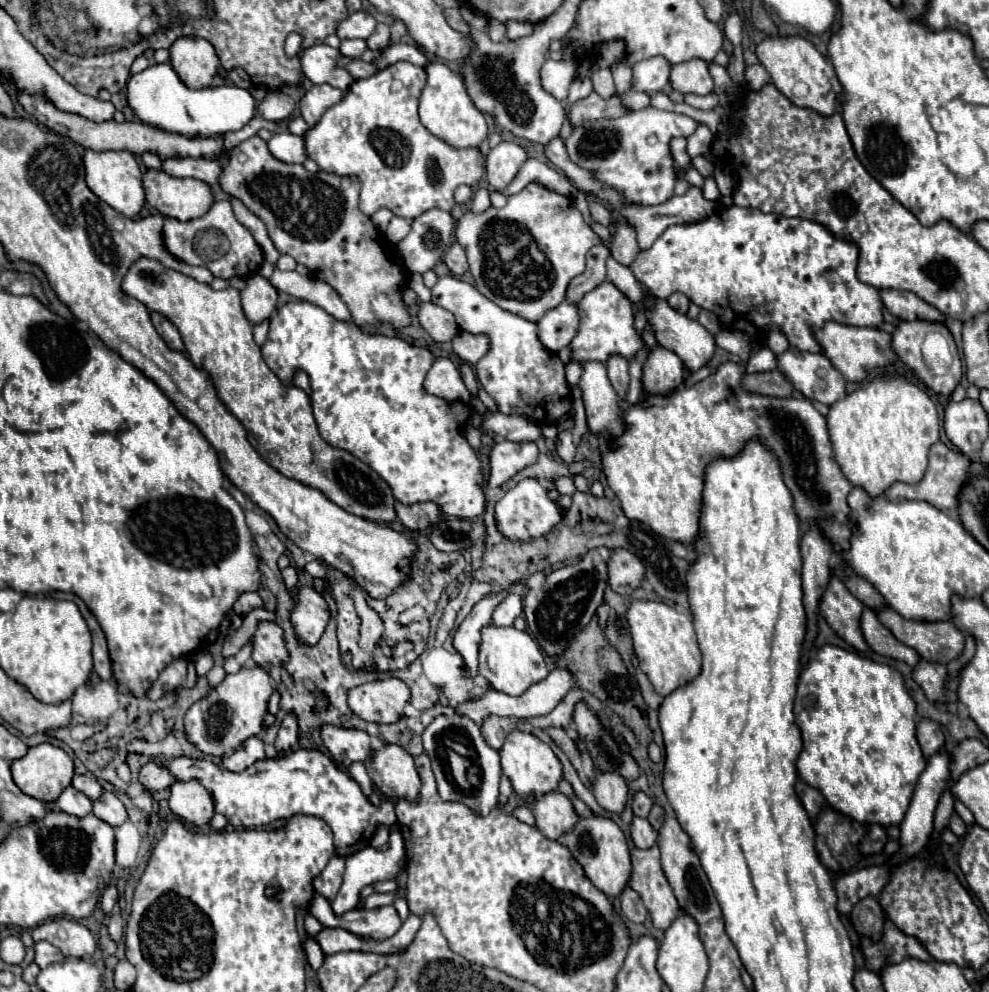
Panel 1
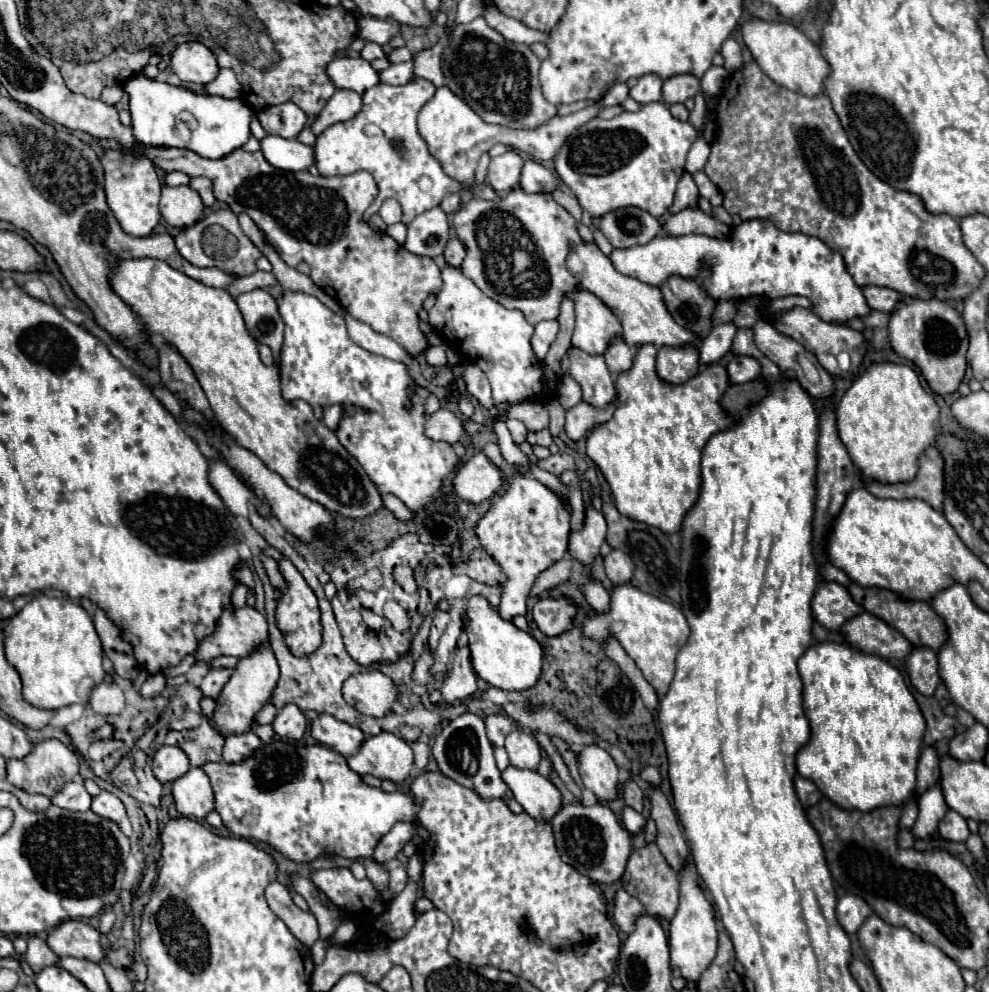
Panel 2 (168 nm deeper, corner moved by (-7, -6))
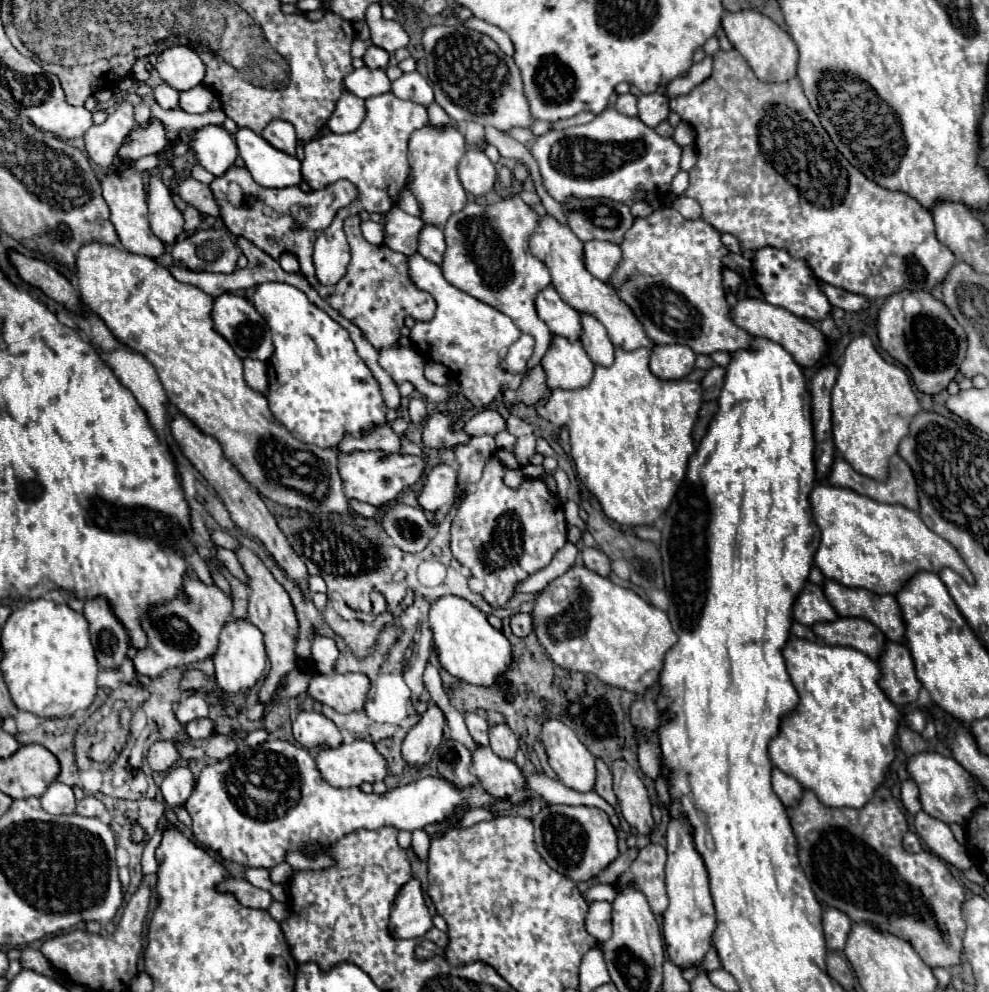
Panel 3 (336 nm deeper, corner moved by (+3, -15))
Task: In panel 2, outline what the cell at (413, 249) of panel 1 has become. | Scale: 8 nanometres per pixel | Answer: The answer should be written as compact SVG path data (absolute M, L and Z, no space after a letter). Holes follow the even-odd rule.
M433 207L417 215L407 225L405 249L415 255L425 257L443 255L447 241L449 241L449 221L441 207Z

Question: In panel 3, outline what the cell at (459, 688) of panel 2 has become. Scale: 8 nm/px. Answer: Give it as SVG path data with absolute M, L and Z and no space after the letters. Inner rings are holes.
M429 704L427 712L403 740L401 754L407 764L427 764L431 760L433 752L441 744L445 722L445 712L437 704Z

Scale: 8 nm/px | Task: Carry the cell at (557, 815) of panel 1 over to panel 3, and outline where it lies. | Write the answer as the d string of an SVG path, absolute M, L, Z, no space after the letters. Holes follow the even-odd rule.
M477 748L471 770L481 780L485 792L507 800L511 806L523 806L533 796L521 768L515 762L501 760L491 748Z

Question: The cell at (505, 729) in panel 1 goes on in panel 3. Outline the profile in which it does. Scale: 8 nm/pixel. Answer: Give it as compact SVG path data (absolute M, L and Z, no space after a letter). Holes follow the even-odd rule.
M465 714L465 724L467 724L469 734L479 746L489 746L489 724L485 718L477 714Z

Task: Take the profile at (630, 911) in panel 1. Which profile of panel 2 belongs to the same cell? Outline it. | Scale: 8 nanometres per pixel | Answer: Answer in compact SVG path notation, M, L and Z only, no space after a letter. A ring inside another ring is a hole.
M619 889L615 893L615 905L613 905L613 925L617 929L621 929L623 933L633 931L635 927L635 917L645 913L645 907L641 905L641 901L633 895L629 895L625 889Z

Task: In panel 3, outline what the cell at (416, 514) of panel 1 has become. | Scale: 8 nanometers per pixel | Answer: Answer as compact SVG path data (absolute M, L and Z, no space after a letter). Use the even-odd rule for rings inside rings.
M349 500L349 502L351 502L351 508L353 508L357 514L365 516L365 518L373 518L373 516L377 516L377 514L381 512L377 506L371 506L371 504L363 504L363 502L359 502L359 500Z

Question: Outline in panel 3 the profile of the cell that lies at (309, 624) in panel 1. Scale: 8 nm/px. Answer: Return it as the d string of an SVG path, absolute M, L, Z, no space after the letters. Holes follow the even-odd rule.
M239 548L235 550L239 556L239 562L243 564L245 572L249 574L249 588L253 590L251 598L249 598L249 620L261 630L263 640L265 640L265 648L267 648L267 656L271 660L271 672L263 682L263 688L259 692L259 700L261 702L269 702L271 698L267 698L267 690L275 690L277 682L295 668L295 642L297 642L297 634L299 634L299 622L295 616L295 608L293 602L289 598L289 594L285 592L285 588L273 578L273 574L267 570L267 566L259 560L259 556L255 556L251 550L247 548Z

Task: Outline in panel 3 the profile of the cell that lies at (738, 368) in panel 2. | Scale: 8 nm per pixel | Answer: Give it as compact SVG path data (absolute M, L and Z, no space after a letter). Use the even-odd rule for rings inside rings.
M713 366L707 372L707 376L701 380L705 400L717 400L719 398L719 392L723 388L723 376L725 376L725 368L721 368L721 366Z

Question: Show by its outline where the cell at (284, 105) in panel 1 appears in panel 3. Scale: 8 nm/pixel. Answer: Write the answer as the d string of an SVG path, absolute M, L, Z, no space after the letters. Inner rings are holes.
M273 120L265 126L265 130L261 132L261 136L275 146L277 150L283 150L287 154L295 154L295 146L297 146L297 136L295 136L295 128L291 122L285 120Z

